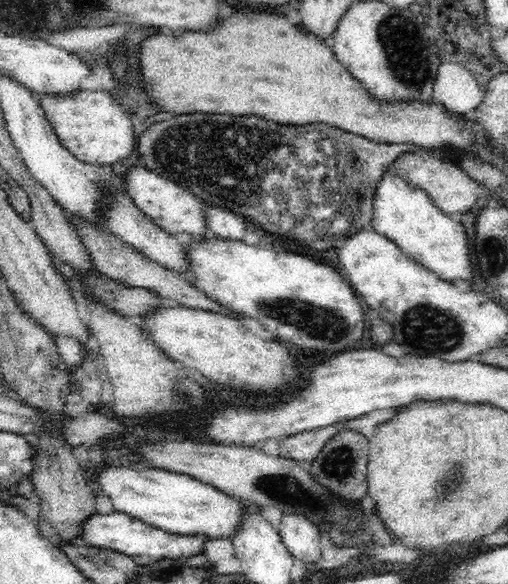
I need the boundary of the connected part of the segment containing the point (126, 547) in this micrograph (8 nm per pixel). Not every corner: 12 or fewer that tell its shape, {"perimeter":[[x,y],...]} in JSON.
{"perimeter":[[94,514],[80,542],[127,556],[187,559],[207,536]]}

